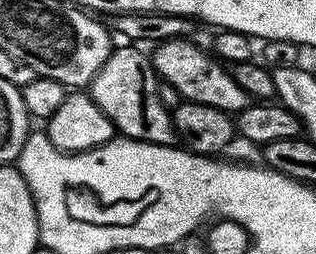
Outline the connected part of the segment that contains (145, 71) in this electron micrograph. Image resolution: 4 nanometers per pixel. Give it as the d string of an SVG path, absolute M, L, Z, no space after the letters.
M137 45L118 46L107 57L103 69L95 73L91 84L91 94L95 105L107 113L114 128L124 138L141 139L164 147L178 142L177 130L173 128L173 116L159 101L157 72L153 70L150 56L140 51Z

